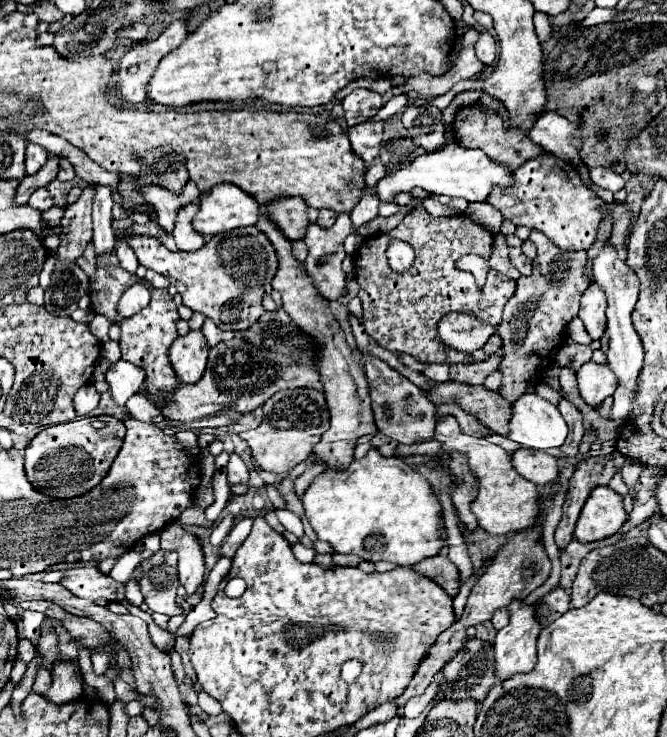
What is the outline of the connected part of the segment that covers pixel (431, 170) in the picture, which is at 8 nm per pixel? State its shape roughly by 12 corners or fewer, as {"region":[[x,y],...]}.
{"region":[[452,142],[386,170],[380,202],[424,188],[484,202],[512,170]]}

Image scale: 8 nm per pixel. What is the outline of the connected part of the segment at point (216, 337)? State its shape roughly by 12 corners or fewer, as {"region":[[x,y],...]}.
{"region":[[204,320],[202,332],[208,346],[230,340],[234,332],[220,330],[212,320]]}

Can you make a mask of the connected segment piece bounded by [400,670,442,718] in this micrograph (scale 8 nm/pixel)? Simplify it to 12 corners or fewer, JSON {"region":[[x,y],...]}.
{"region":[[442,670],[434,676],[432,684],[422,696],[400,708],[400,714],[406,718],[416,716],[430,704],[440,686]]}

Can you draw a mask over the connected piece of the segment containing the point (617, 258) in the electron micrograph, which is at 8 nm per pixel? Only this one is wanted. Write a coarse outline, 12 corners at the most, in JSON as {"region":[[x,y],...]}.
{"region":[[610,244],[594,260],[608,296],[608,366],[618,378],[612,420],[636,400],[644,348],[630,314],[638,276]]}

